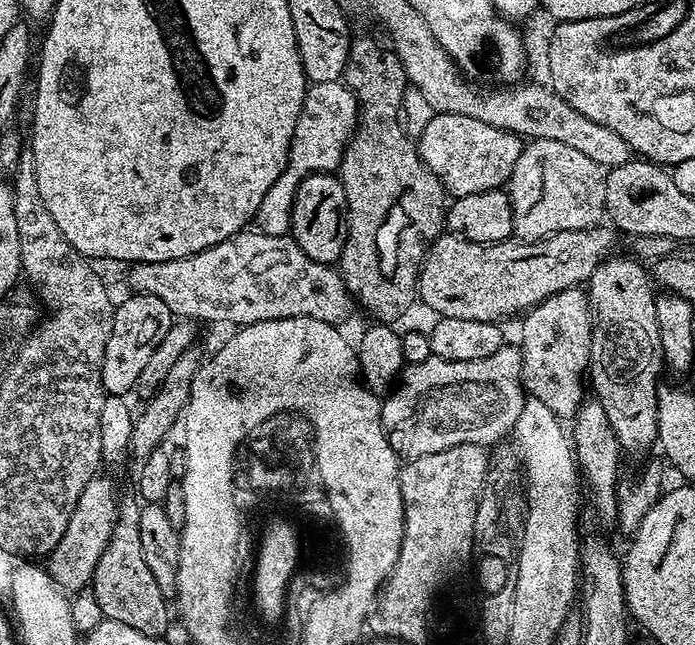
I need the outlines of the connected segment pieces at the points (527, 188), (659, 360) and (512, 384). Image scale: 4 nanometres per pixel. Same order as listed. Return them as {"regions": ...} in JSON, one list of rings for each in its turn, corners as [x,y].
{"regions":[[[[528,140],[525,143],[522,154],[518,158],[518,166],[514,166],[514,174],[506,185],[506,191],[510,202],[512,203],[512,231],[515,239],[521,242],[531,242],[534,240],[543,240],[546,236],[552,236],[556,232],[565,232],[566,230],[586,230],[587,228],[597,227],[606,216],[606,182],[604,181],[606,172],[599,164],[590,162],[586,154],[574,150],[570,146],[565,146],[563,142],[554,142],[553,140]]],[[[620,255],[603,260],[586,285],[592,312],[590,388],[596,391],[594,399],[610,418],[621,453],[644,456],[658,440],[656,390],[662,380],[660,368],[665,367],[656,313],[657,293],[652,292],[649,269],[647,272],[647,267],[635,258]]],[[[506,342],[498,350],[494,350],[494,354],[490,354],[486,358],[474,358],[470,362],[444,360],[441,356],[434,355],[429,355],[427,359],[420,360],[417,364],[409,363],[404,371],[401,372],[399,381],[395,387],[383,397],[380,406],[382,426],[384,427],[384,431],[388,433],[388,441],[392,449],[396,451],[397,456],[413,460],[426,454],[438,454],[438,450],[446,450],[450,446],[458,446],[459,444],[482,444],[491,446],[495,440],[500,440],[503,436],[507,437],[511,433],[512,427],[518,422],[518,414],[522,414],[522,406],[526,399],[524,380],[522,378],[522,354],[515,343]]]]}

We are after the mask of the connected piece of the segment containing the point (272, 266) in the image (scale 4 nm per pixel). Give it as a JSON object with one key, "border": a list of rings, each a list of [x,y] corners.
{"border":[[[245,230],[236,232],[230,238],[226,238],[222,242],[218,242],[214,246],[210,246],[205,252],[199,252],[193,256],[186,258],[178,258],[170,262],[146,262],[145,264],[132,264],[130,270],[132,273],[126,276],[128,284],[131,285],[131,291],[136,294],[153,296],[154,298],[162,298],[162,302],[166,302],[166,306],[170,306],[173,317],[191,320],[193,322],[201,322],[200,320],[209,320],[212,324],[236,324],[232,326],[243,326],[246,324],[257,324],[258,322],[266,322],[267,320],[281,320],[282,318],[298,318],[305,316],[306,318],[318,318],[318,322],[326,322],[327,324],[339,325],[340,320],[344,320],[351,314],[354,309],[354,301],[352,295],[346,290],[344,279],[341,278],[339,271],[331,264],[323,264],[322,262],[314,262],[314,258],[307,256],[300,247],[292,239],[291,235],[287,236],[271,236],[259,230]]]}

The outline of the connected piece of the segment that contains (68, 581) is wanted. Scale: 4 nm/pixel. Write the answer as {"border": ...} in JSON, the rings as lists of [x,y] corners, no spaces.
{"border":[[[97,474],[90,482],[86,482],[86,490],[82,490],[82,498],[78,498],[74,514],[70,514],[70,526],[66,526],[62,542],[54,546],[46,560],[52,583],[68,594],[83,592],[91,585],[98,558],[102,558],[102,550],[106,550],[106,542],[110,542],[112,526],[118,515],[118,495],[111,478],[104,475]]]}

